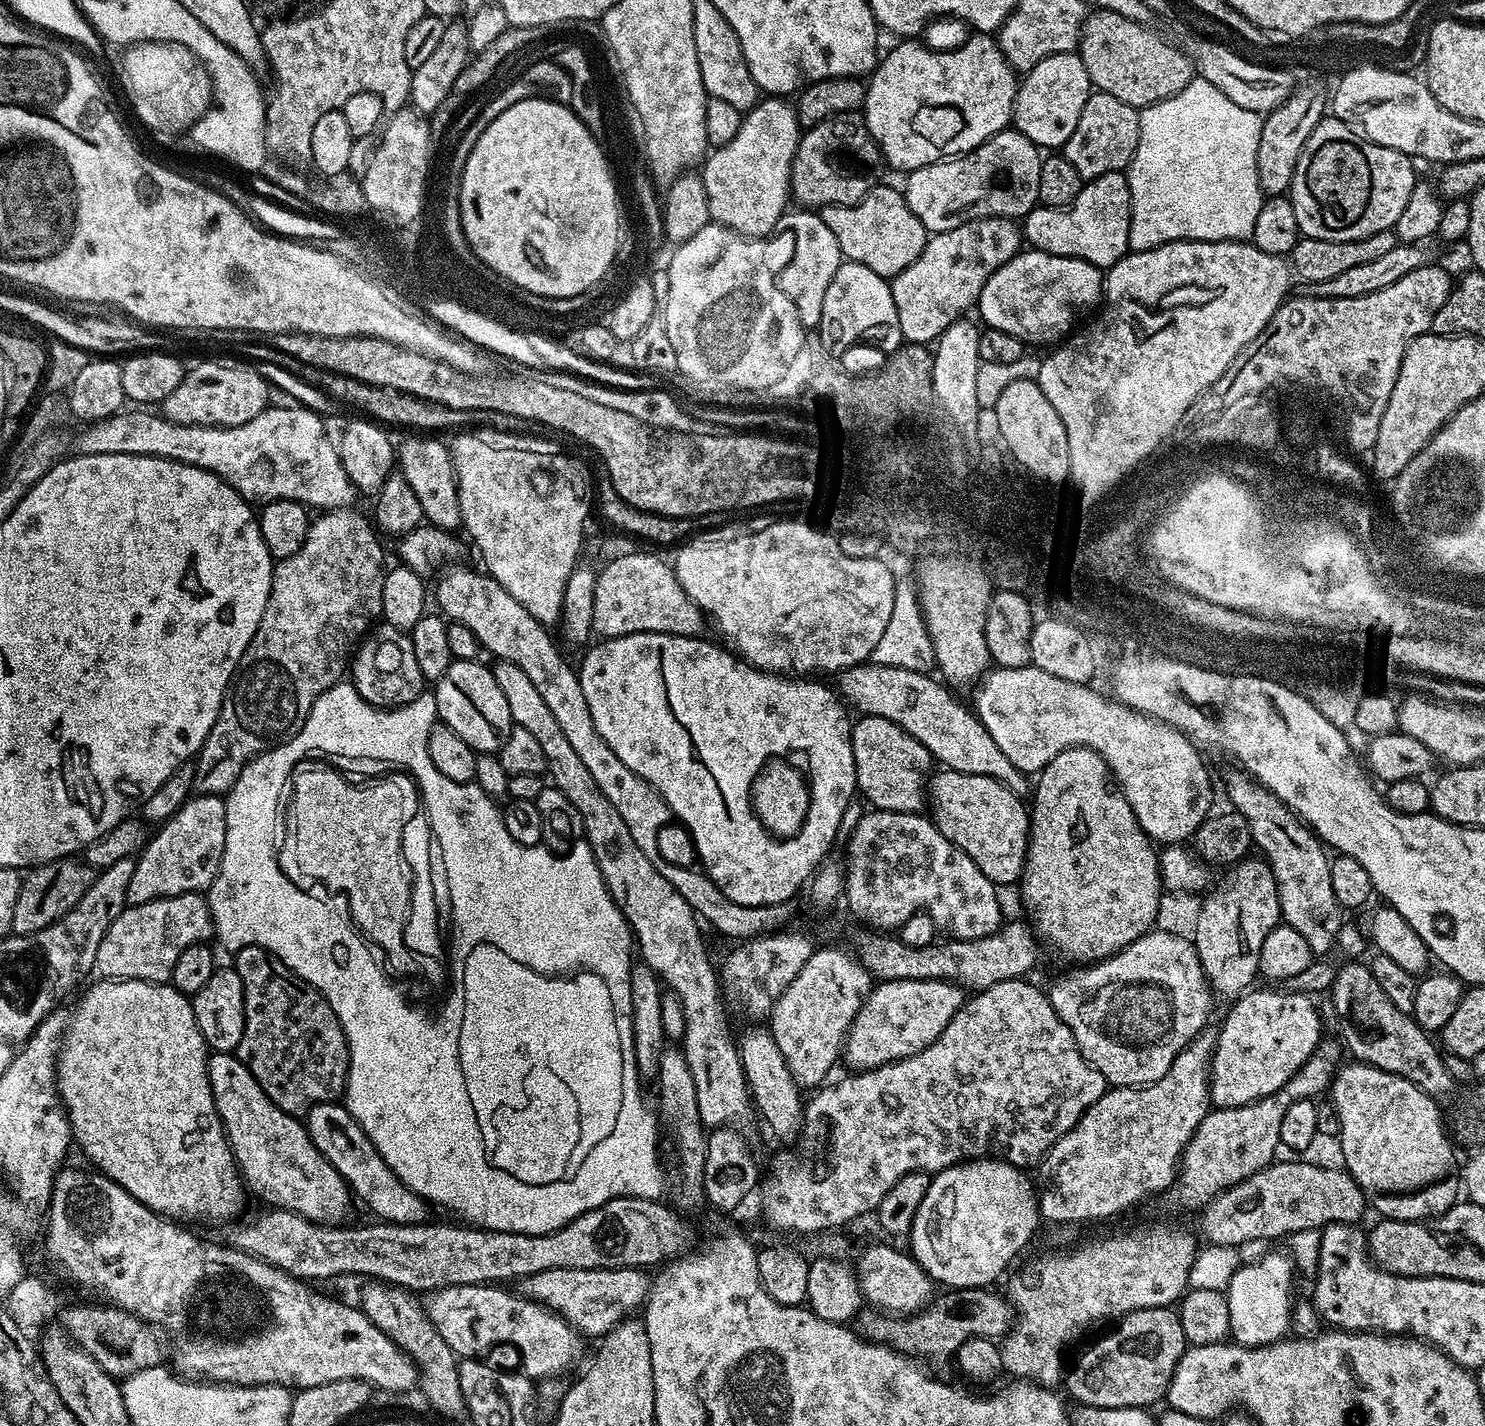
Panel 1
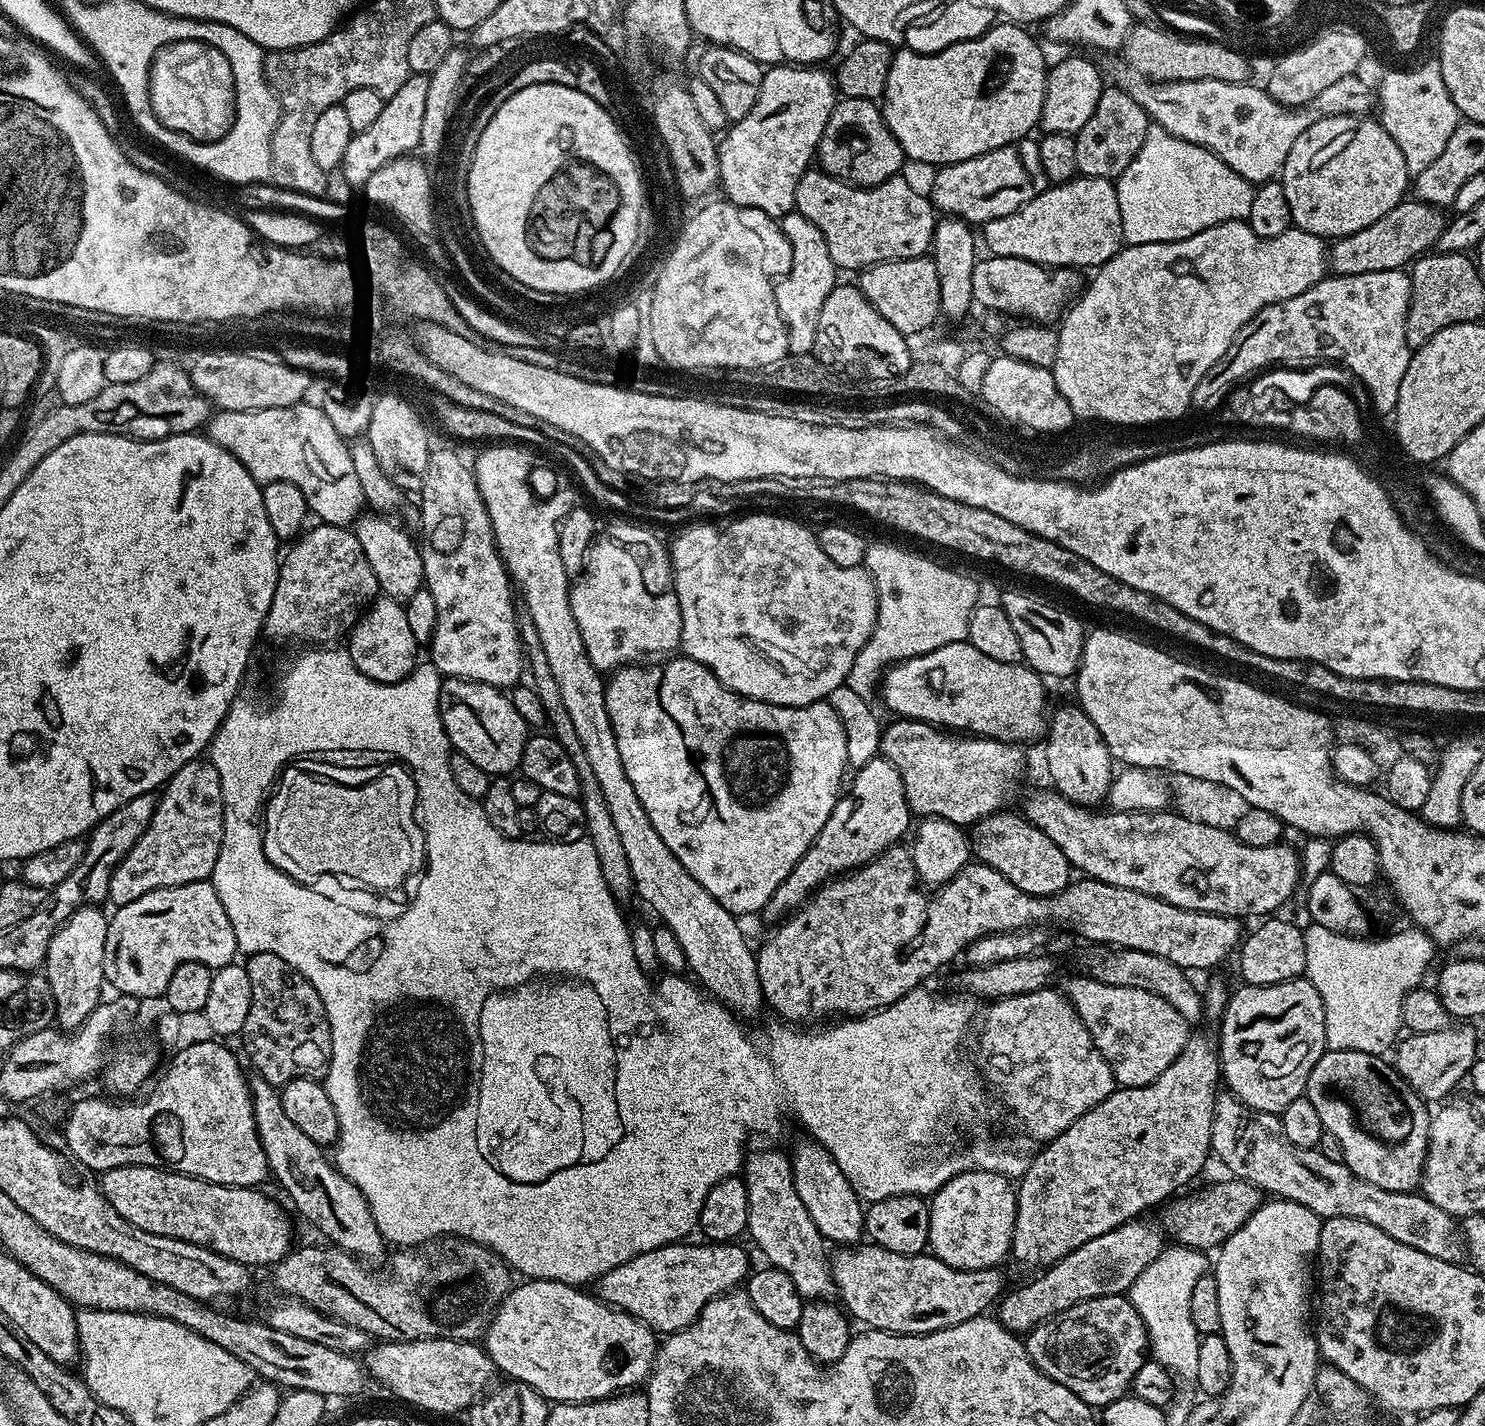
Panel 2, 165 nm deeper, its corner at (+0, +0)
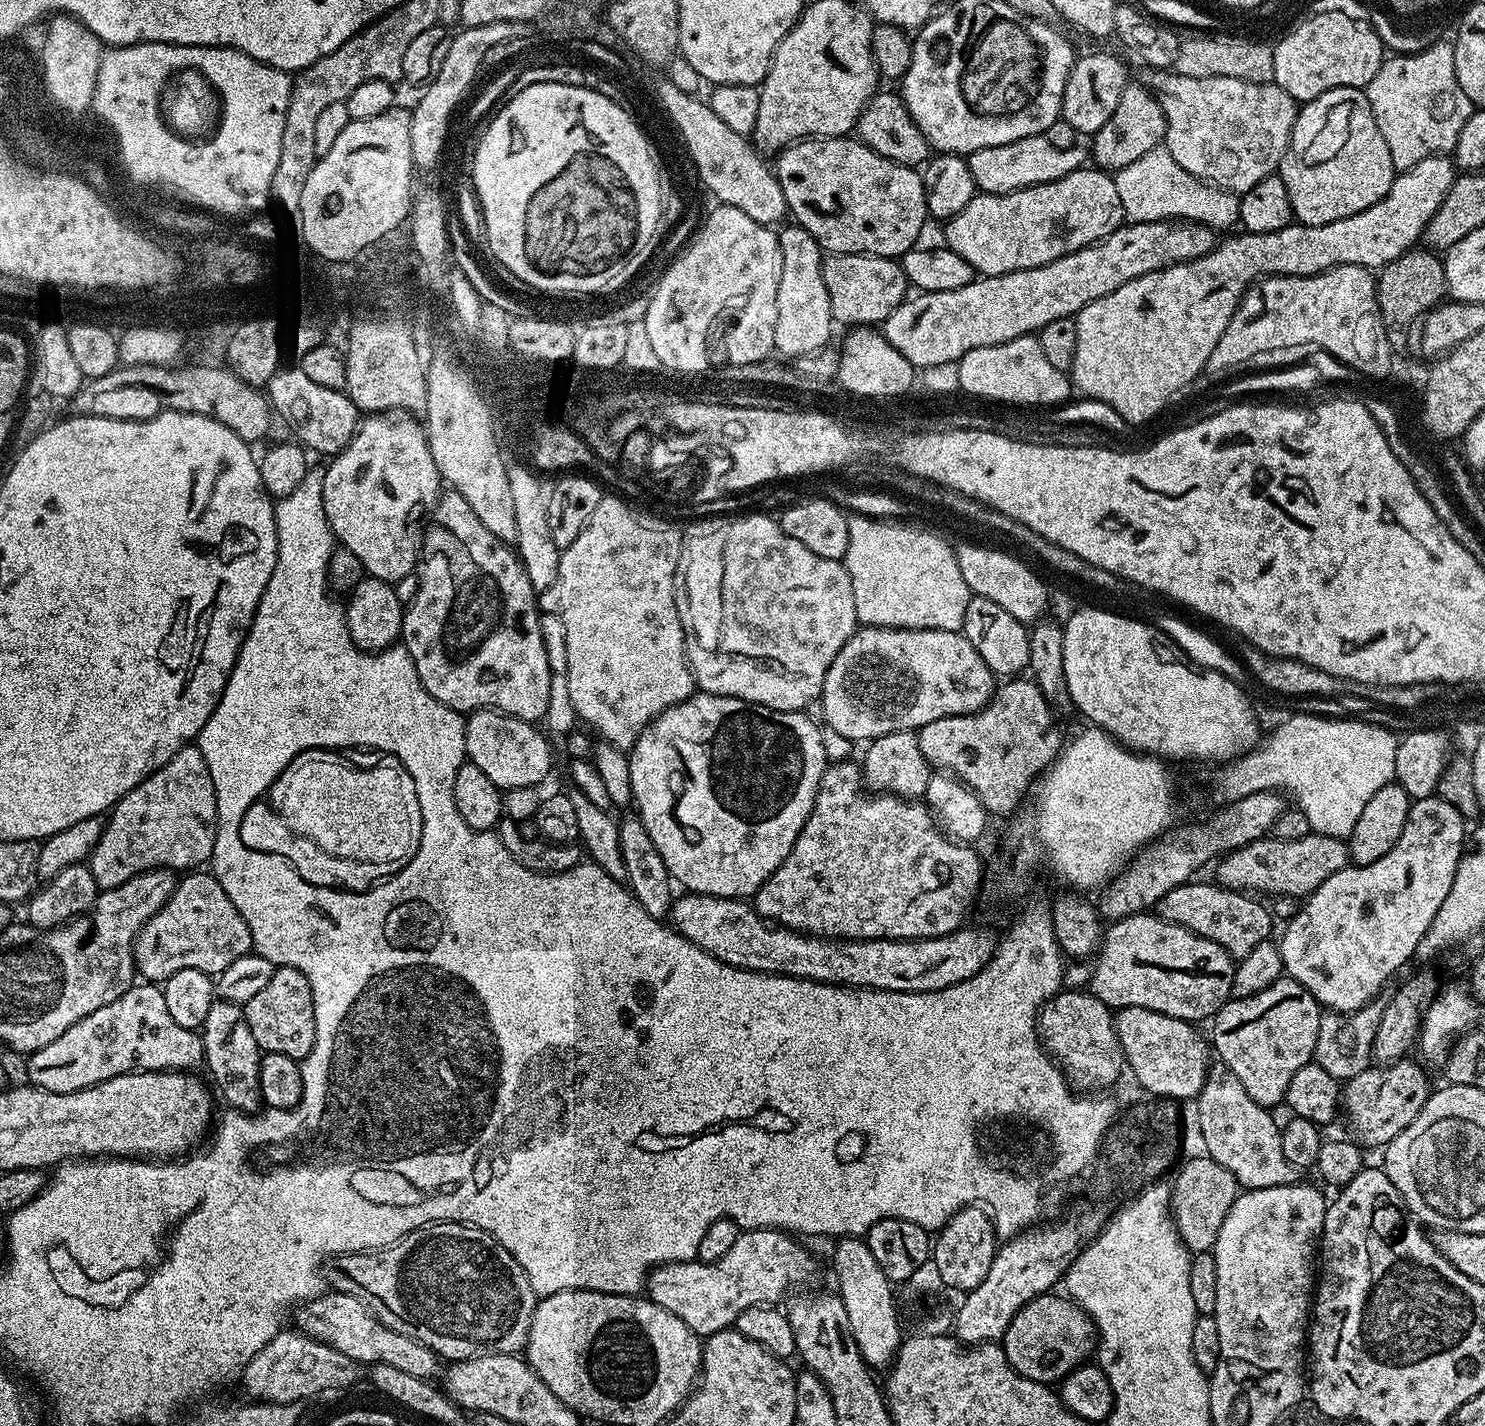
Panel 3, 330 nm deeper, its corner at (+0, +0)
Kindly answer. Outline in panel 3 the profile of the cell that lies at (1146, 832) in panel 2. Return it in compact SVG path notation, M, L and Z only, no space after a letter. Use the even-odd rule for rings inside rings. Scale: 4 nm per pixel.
M1313 832L1295 842L1265 838L1235 848L1215 865L1215 879L1225 888L1245 894L1265 892L1271 898L1307 898L1326 882L1326 878L1330 878L1330 874L1338 874L1338 870L1349 867L1349 864L1348 846L1343 839Z

